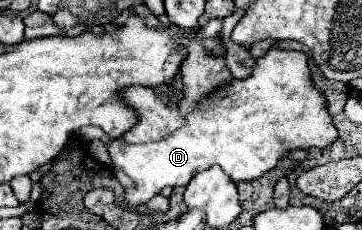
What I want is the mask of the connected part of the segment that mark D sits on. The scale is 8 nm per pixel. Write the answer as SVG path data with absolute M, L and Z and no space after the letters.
M271 47L263 57L259 57L253 73L247 79L233 79L229 85L219 87L213 95L209 95L209 99L205 99L205 103L201 103L199 111L189 113L185 119L185 127L153 143L131 145L119 139L109 141L107 151L113 165L123 169L135 181L133 189L125 189L125 201L129 207L147 203L163 187L185 187L195 173L213 165L219 165L235 183L251 181L271 171L281 157L289 155L289 151L311 147L325 149L337 139L337 129L333 125L333 117L329 115L327 99L311 79L307 55L301 51L285 51L279 47Z

